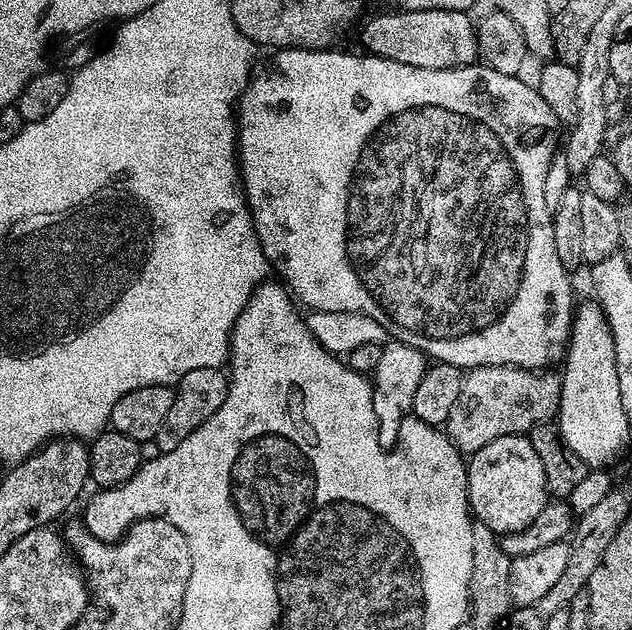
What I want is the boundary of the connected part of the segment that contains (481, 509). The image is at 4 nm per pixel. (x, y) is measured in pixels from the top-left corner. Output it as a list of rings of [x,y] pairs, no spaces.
[[[526,434],[500,436],[469,455],[466,497],[470,500],[473,517],[495,534],[501,536],[528,528],[548,501],[544,464],[540,464],[540,456],[536,456],[529,437]]]

